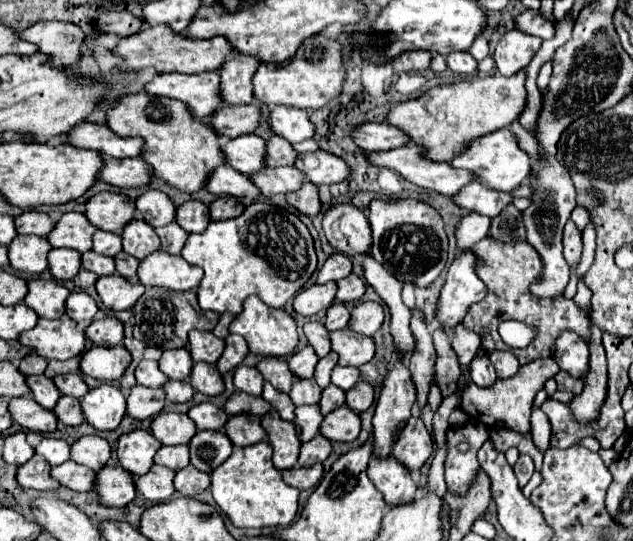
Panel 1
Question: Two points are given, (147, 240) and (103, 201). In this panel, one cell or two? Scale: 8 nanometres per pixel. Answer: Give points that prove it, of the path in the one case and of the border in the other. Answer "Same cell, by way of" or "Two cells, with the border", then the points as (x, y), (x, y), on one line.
Two cells, with the border (121, 235), (123, 229), (133, 219), (137, 217)

